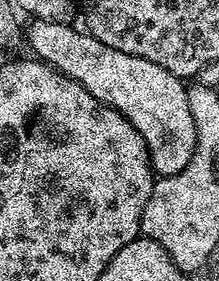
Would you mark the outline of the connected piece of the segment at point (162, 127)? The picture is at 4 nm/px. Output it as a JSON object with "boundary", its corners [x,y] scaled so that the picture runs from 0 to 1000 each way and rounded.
{"boundary":[[[151,68],[146,89],[119,100],[119,157],[146,167],[178,210],[260,242],[283,263],[338,278],[447,363],[493,370],[539,391],[648,477],[676,523],[676,559],[694,577],[694,609],[717,630],[813,619],[868,577],[895,530],[895,466],[886,416],[868,409],[868,349],[845,288],[826,274],[776,263],[776,249],[740,249],[740,235],[703,235],[703,221],[667,221],[667,206],[630,206],[612,192],[557,192],[557,178],[521,178],[447,135],[416,128],[397,107],[338,100],[324,82],[269,85],[247,75]]]}

